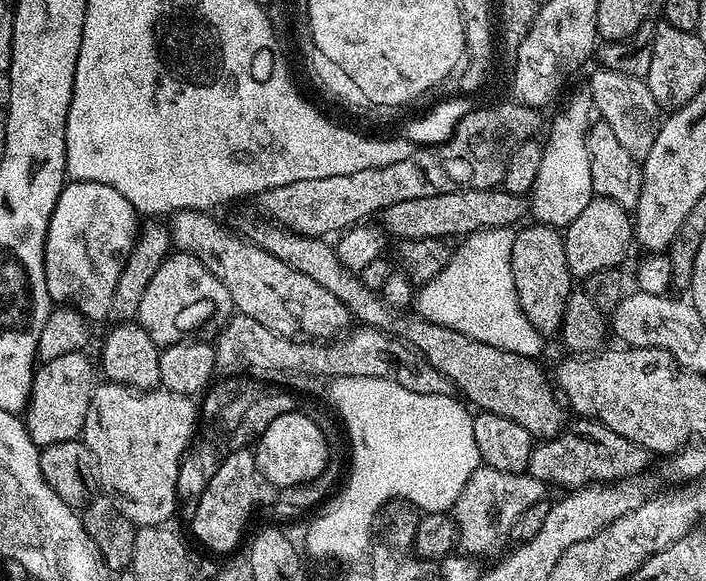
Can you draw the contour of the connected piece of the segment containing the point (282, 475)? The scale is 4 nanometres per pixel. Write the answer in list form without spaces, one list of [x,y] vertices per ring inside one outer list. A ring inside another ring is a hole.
[[[304,410],[282,414],[266,426],[254,444],[254,455],[260,475],[277,490],[308,484],[322,474],[327,466],[330,449],[322,430],[307,416]]]

